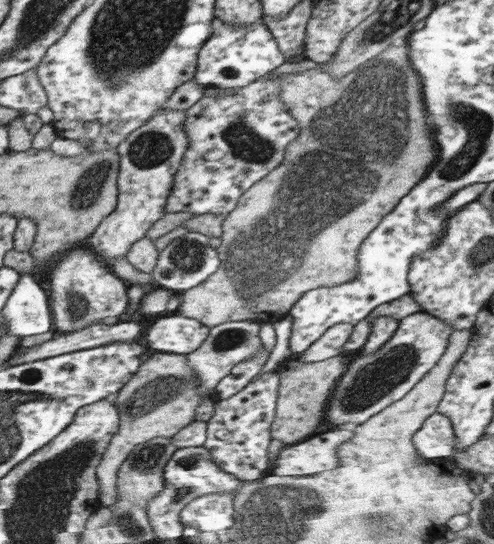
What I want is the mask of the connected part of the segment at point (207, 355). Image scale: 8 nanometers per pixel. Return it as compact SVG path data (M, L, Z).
M231 321L231 323L221 323L219 327L213 327L207 341L191 355L187 355L189 365L195 369L201 389L203 391L215 391L219 381L231 373L231 369L247 359L253 359L261 351L261 341L259 341L259 329L263 321Z

